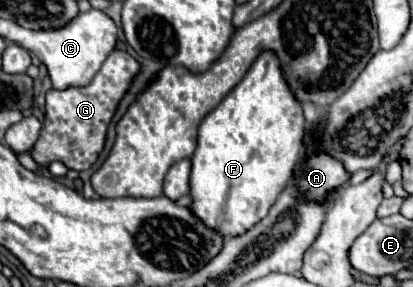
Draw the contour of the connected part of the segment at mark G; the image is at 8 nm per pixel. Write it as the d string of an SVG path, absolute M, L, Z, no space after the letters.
M114 49L102 63L100 71L94 75L90 85L50 89L46 93L46 113L38 141L28 151L36 161L38 169L44 171L52 161L62 161L68 169L86 171L96 161L104 149L110 119L114 117L118 103L130 89L132 79L138 75L140 63L126 51Z

